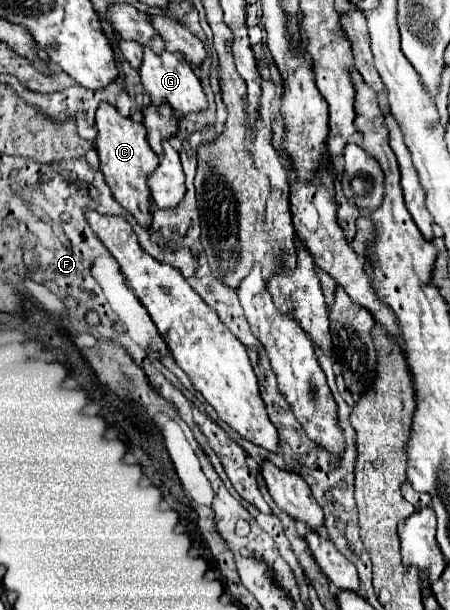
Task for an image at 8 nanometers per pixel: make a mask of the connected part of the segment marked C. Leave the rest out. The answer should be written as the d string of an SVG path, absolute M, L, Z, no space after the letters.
M102 102L96 110L96 130L98 130L96 150L98 150L98 158L100 158L100 170L106 178L106 184L110 186L114 198L126 210L130 210L140 224L150 224L150 206L148 206L150 190L146 186L146 178L150 172L156 170L160 158L156 156L156 152L150 148L150 144L146 140L144 124L122 116L116 110L116 106Z

